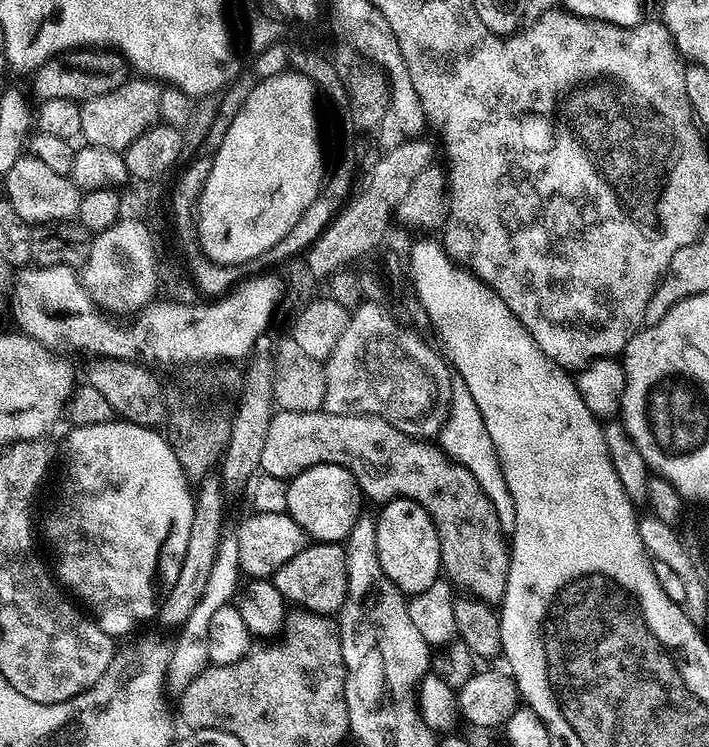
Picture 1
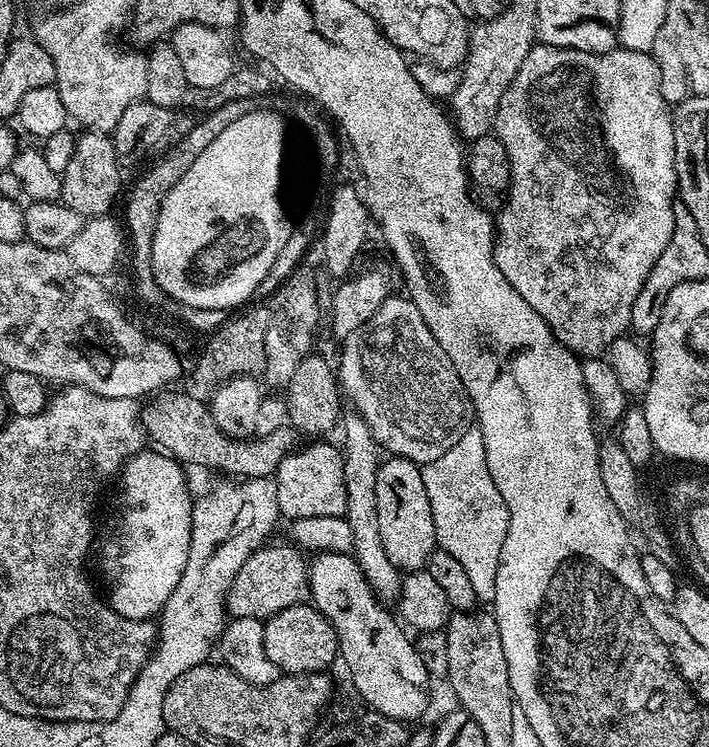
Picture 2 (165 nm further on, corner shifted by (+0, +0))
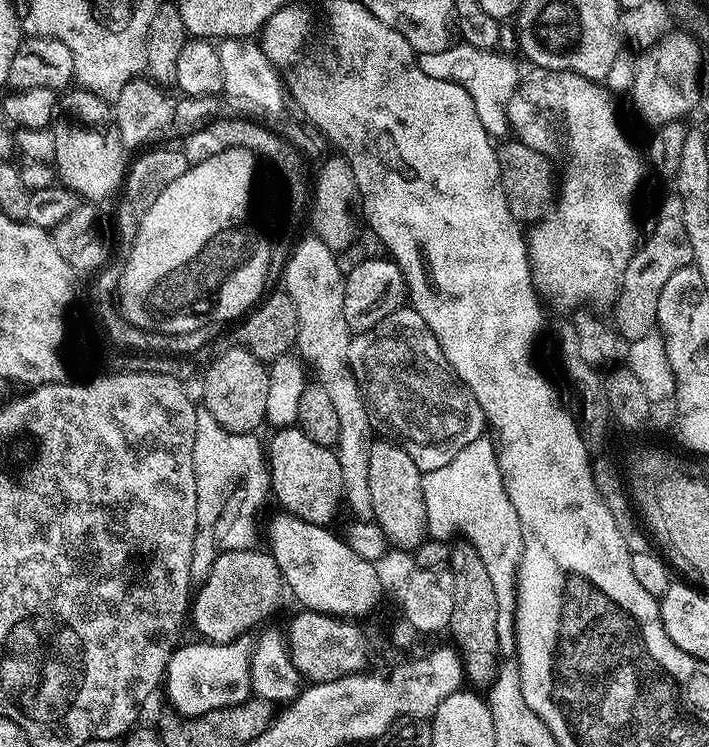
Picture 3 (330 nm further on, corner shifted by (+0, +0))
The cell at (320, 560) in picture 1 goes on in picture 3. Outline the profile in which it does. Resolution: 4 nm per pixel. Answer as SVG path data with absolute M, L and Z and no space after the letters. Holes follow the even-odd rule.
M255 547L234 550L233 552L221 552L212 563L199 587L195 589L190 600L190 624L201 632L205 641L214 644L231 644L233 640L247 637L251 628L259 629L264 619L280 604L280 591L285 591L284 577L281 576L278 566L274 562L272 553L267 550L256 552Z

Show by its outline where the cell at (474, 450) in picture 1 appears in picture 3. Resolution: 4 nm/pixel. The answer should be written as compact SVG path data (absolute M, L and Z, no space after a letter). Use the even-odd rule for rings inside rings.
M477 435L470 446L458 450L446 466L423 473L426 532L433 540L451 541L457 535L456 527L460 527L468 542L476 547L478 554L482 554L482 562L486 562L486 570L494 585L494 594L498 594L496 651L501 657L512 658L516 655L518 573L524 553L522 522L518 520L518 510L506 492L497 445L483 435Z

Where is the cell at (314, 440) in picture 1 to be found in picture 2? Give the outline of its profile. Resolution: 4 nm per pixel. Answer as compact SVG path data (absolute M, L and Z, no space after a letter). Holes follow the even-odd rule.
M160 394L149 399L147 401L149 404L139 413L139 418L147 437L158 443L155 445L163 449L172 459L179 460L181 465L205 464L208 468L221 468L228 475L225 477L228 478L246 480L272 478L275 477L282 458L291 456L298 447L298 441L296 441L298 433L291 426L278 428L264 436L234 440L218 430L207 403L194 400L187 394L164 395L168 394Z

